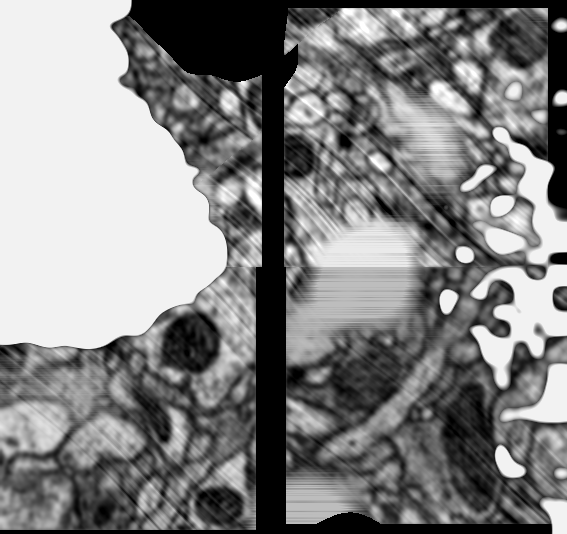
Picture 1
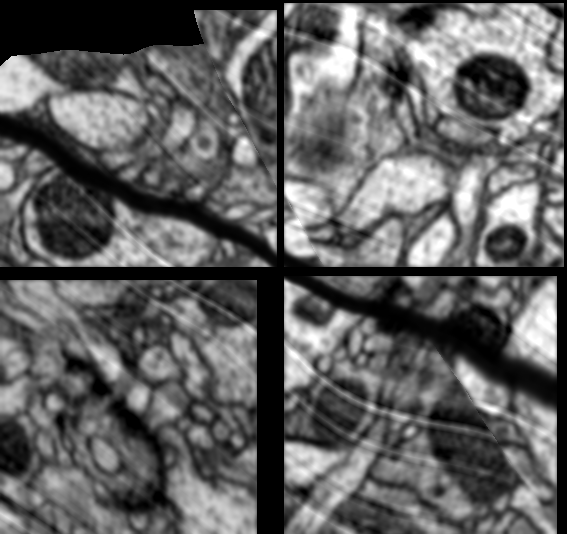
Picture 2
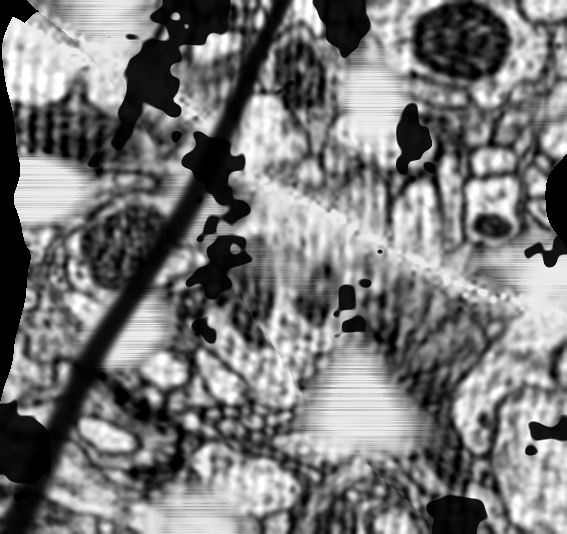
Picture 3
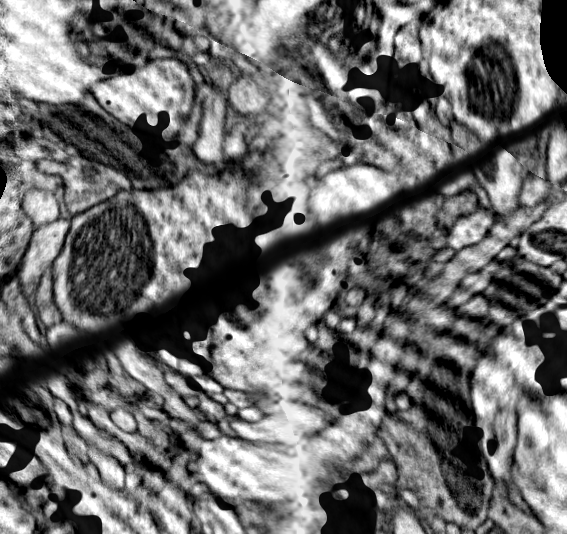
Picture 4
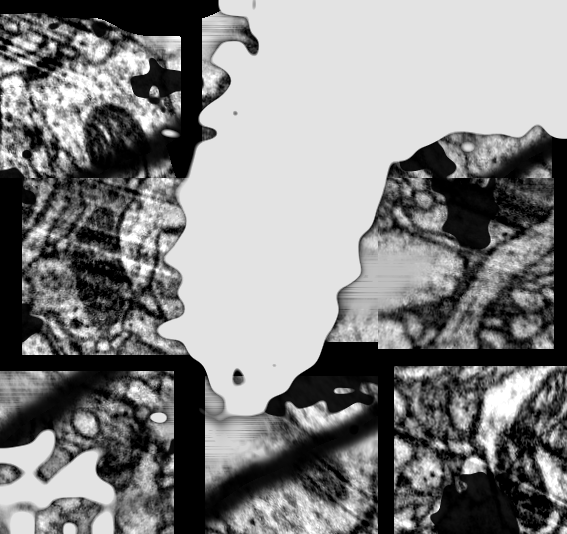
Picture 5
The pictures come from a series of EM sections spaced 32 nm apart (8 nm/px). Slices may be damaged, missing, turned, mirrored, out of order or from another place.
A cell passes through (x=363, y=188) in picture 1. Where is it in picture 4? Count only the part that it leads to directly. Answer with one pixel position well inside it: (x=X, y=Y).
(x=121, y=452)

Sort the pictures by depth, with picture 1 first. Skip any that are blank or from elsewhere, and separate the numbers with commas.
1, 4, 5, 2, 3

